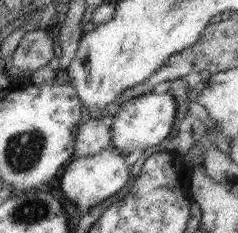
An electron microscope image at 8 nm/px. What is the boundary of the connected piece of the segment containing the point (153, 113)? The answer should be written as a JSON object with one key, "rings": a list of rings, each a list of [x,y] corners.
{"rings":[[[153,91],[124,101],[109,119],[112,133],[111,147],[120,151],[120,154],[126,157],[135,149],[163,145],[166,143],[165,139],[169,132],[173,129],[176,109],[175,100],[169,91],[159,94],[155,94]]]}

